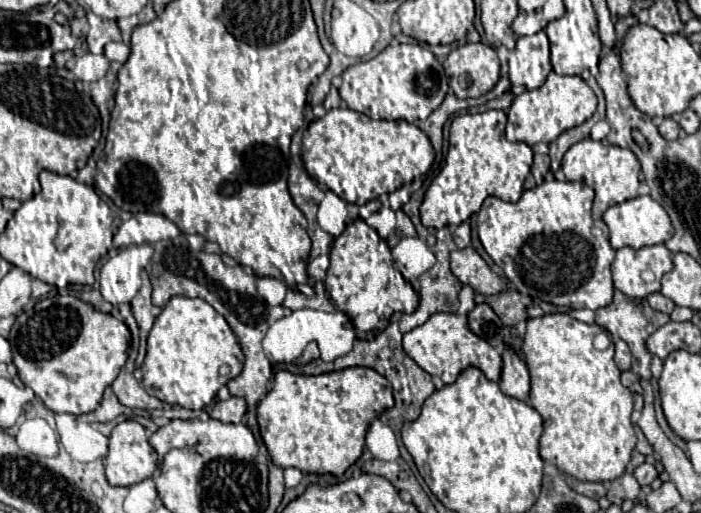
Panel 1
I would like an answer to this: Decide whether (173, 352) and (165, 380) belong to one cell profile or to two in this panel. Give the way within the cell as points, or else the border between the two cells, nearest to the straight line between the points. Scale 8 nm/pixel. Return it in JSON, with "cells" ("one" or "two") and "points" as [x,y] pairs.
{"cells":"one","points":[[166,380]]}

